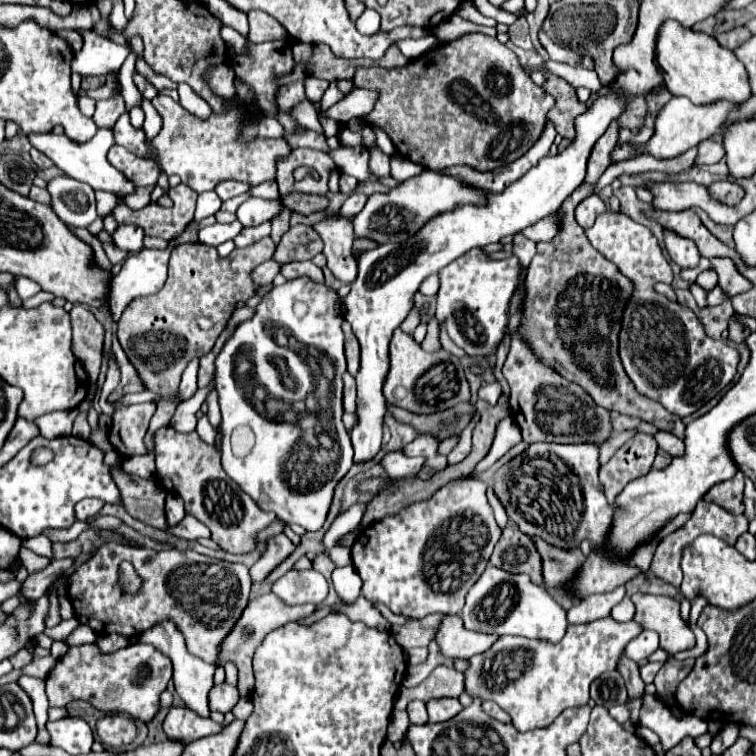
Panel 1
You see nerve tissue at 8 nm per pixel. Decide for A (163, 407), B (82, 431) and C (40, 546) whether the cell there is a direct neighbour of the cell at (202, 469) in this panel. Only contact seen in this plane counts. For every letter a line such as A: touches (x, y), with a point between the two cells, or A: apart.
A: touches (154, 434)
B: apart
C: apart

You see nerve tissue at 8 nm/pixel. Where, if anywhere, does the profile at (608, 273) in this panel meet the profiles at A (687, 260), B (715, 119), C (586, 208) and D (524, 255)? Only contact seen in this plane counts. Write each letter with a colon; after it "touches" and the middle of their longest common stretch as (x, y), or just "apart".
A: apart
B: touches (610, 152)
C: touches (576, 208)
D: touches (532, 258)

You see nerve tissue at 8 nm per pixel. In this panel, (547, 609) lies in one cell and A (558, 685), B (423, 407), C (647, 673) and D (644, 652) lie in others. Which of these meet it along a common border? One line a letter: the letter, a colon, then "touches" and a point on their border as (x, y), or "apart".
A: touches (536, 638)
B: apart
C: apart
D: apart

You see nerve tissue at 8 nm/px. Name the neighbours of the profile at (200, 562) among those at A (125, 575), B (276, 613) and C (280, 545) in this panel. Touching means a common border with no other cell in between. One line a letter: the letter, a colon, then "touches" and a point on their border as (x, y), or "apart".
A: touches (138, 575)
B: touches (229, 630)
C: touches (250, 576)

